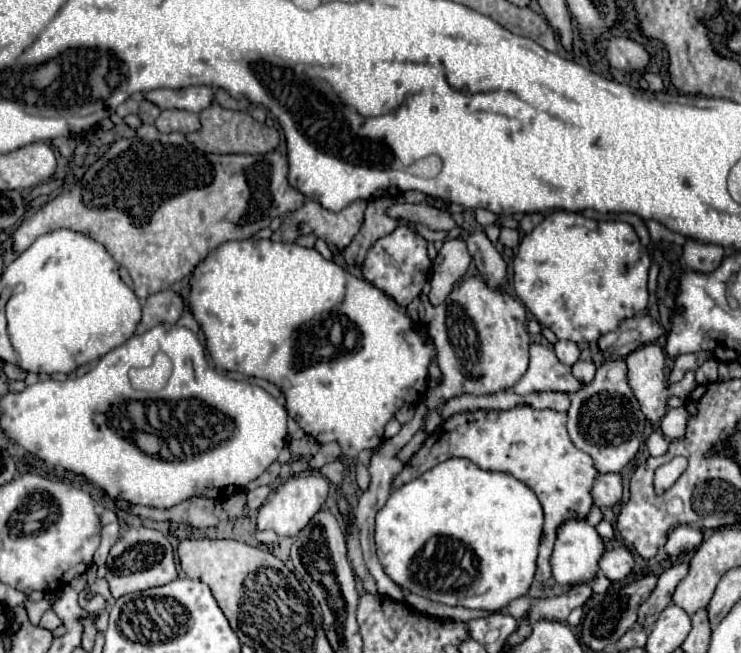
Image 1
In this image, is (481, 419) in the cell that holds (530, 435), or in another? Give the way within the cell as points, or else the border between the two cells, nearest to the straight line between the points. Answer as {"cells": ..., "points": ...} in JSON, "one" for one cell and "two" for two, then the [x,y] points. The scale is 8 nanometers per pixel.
{"cells":"one","points":[[523,430],[508,425]]}

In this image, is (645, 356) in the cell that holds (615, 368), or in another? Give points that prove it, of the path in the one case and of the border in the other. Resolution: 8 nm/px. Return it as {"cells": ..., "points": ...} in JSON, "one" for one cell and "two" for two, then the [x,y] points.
{"cells":"two","points":[[624,357],[628,368],[630,387],[633,389],[633,394],[641,405],[641,410],[646,416],[648,424]]}

